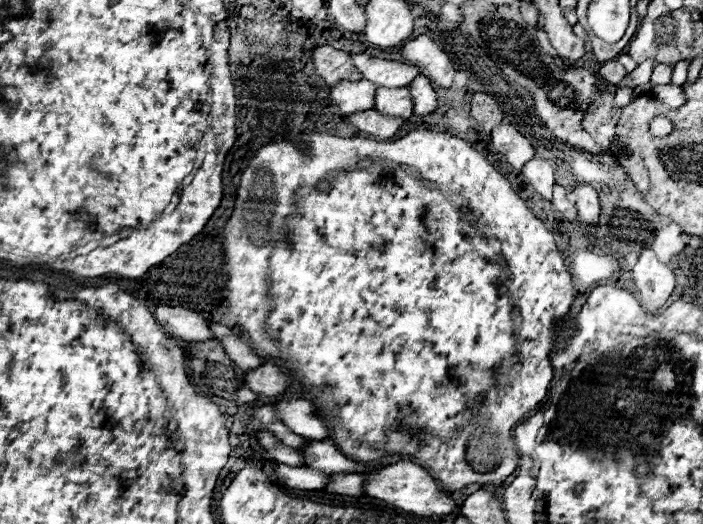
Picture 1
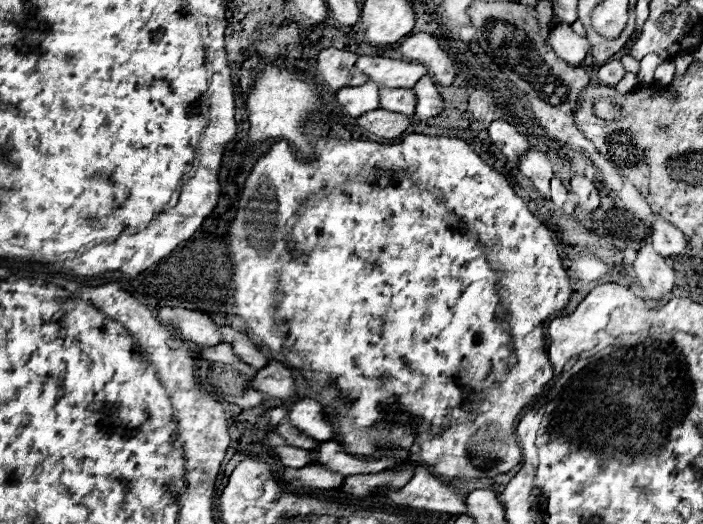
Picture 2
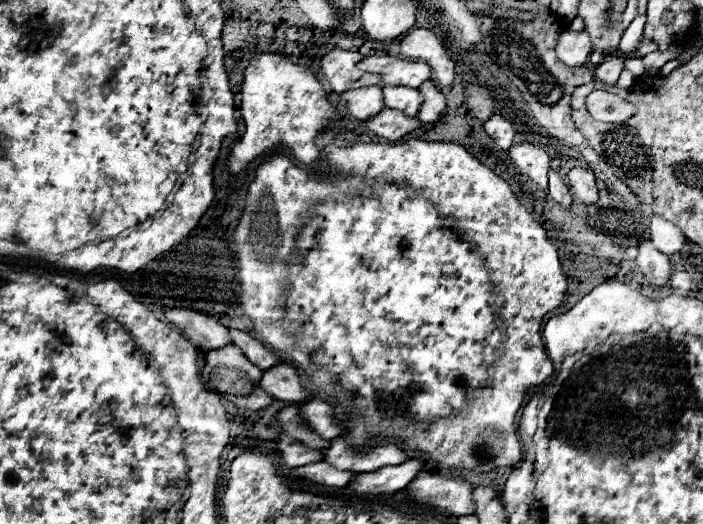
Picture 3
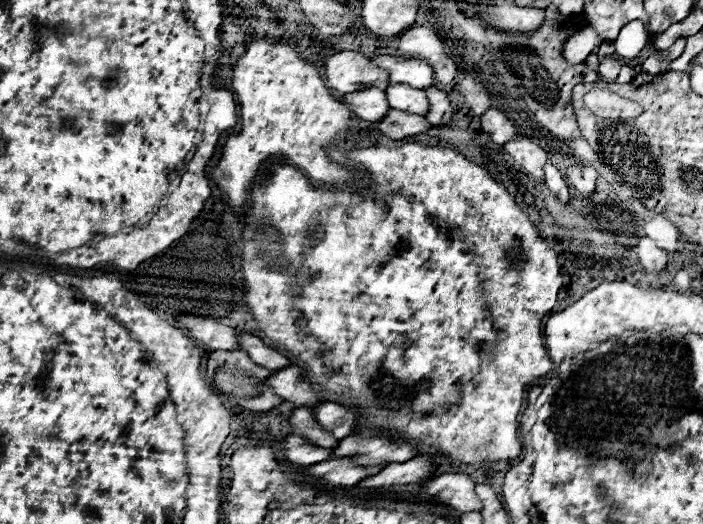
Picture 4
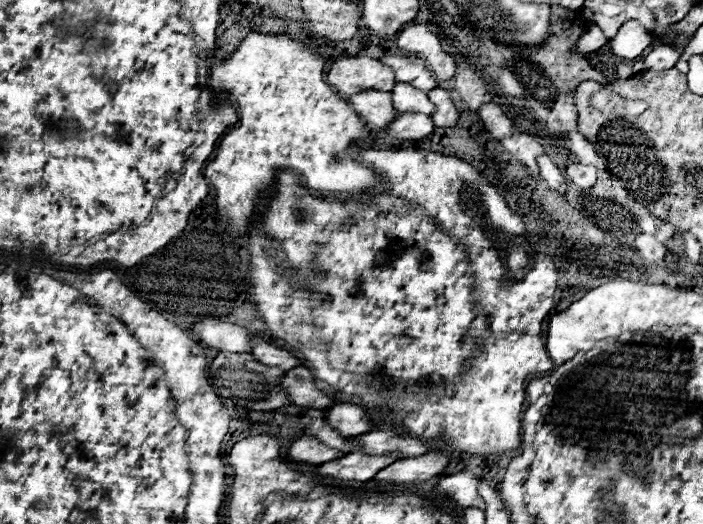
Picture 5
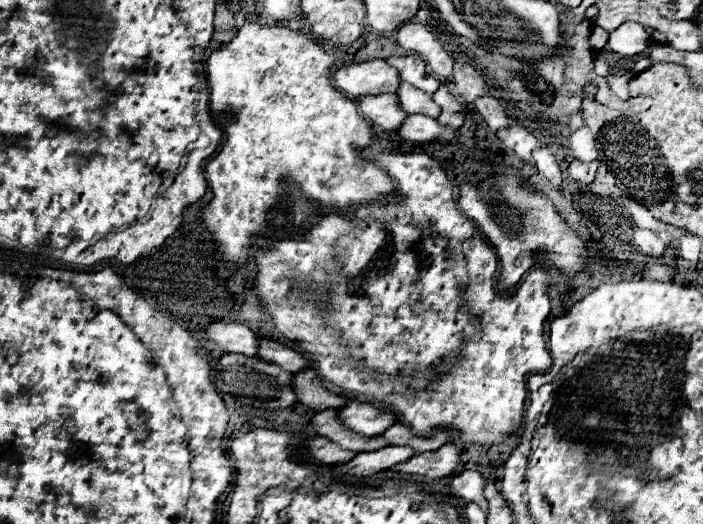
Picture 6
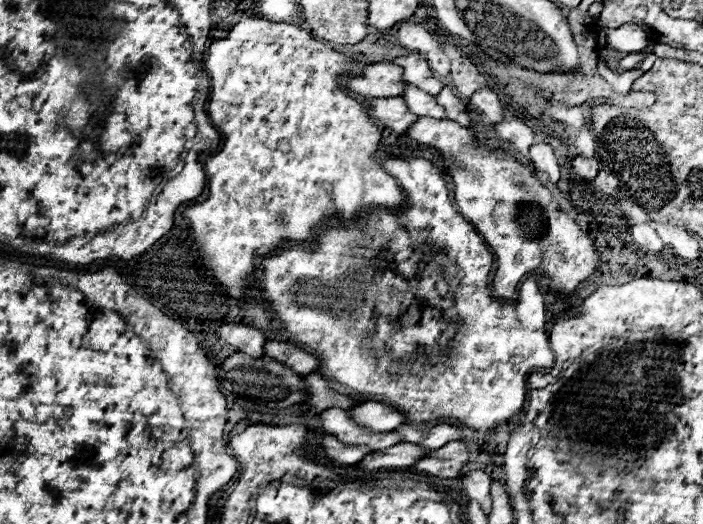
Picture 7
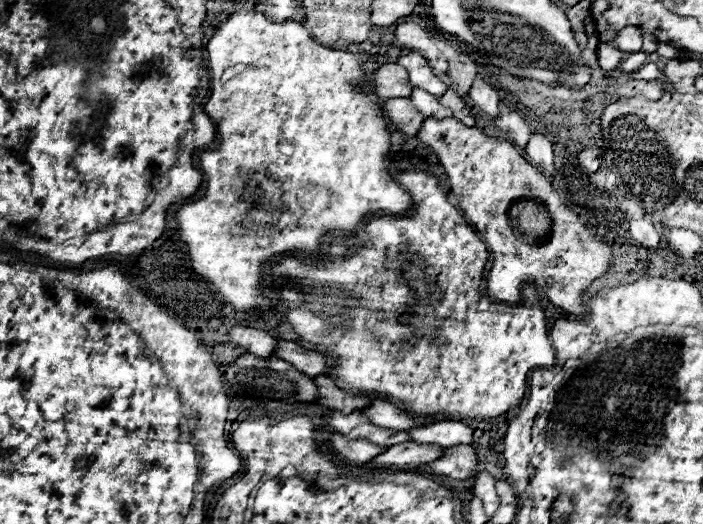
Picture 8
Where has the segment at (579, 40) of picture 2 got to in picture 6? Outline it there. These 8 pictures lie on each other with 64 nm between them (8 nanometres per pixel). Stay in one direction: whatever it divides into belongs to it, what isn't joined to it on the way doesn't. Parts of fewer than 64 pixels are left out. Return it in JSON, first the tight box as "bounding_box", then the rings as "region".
{"bounding_box":[588,26,608,50],"region":[[[594,26],[592,36],[588,38],[588,42],[592,44],[592,50],[602,50],[606,46],[606,42],[608,42],[608,32],[602,30],[600,26]]]}

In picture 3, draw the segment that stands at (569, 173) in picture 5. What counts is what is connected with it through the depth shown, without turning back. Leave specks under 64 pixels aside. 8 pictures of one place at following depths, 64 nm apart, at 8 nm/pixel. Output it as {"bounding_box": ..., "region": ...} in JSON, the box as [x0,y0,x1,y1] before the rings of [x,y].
{"bounding_box":[568,168,598,204],"region":[[[572,168],[568,174],[570,190],[582,204],[598,202],[598,190],[594,182],[594,172],[588,168]]]}

